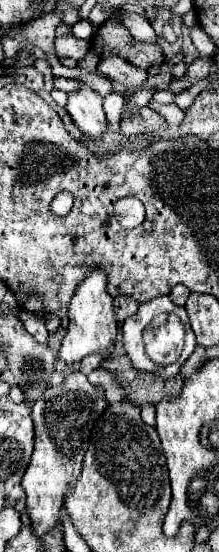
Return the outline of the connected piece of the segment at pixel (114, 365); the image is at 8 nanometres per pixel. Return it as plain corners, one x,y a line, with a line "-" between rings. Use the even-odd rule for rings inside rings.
124,354
120,358
102,360
102,368
116,372
122,378
122,388
126,390
126,400
136,406
142,404
158,404
158,400
166,396
176,396
178,388
184,384
184,376
176,374
174,378
164,380
156,372
138,372
134,370
130,358

